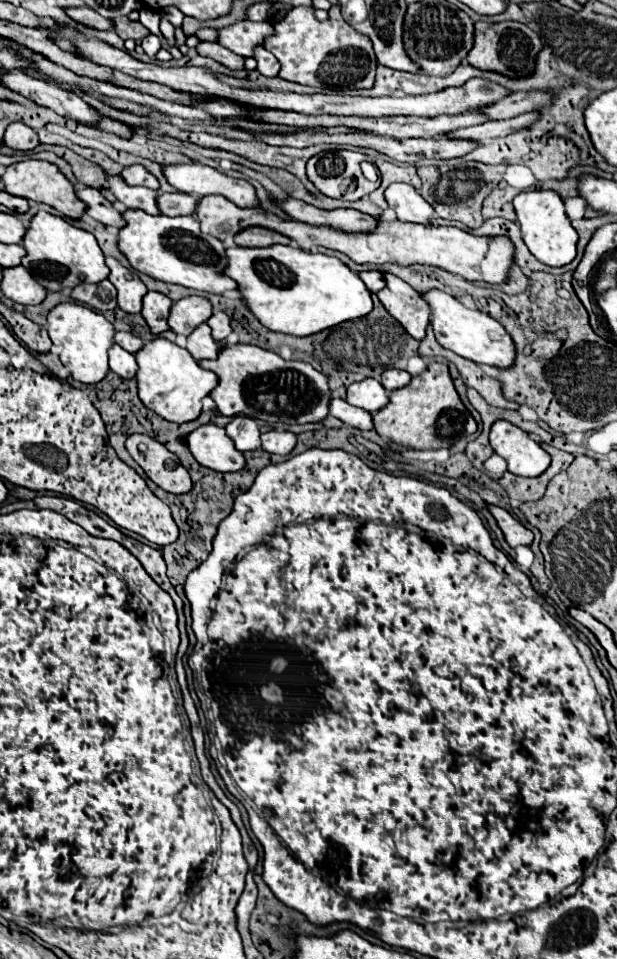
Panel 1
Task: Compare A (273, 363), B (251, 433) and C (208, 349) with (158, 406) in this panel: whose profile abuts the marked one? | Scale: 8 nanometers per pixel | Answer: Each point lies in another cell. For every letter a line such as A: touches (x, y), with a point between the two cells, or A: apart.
A: touches (212, 372)
B: apart
C: touches (191, 354)

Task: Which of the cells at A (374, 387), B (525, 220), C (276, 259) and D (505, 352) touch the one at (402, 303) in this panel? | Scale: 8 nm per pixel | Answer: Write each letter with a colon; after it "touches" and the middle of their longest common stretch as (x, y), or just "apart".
A: apart
B: apart
C: touches (385, 284)
D: touches (428, 306)

